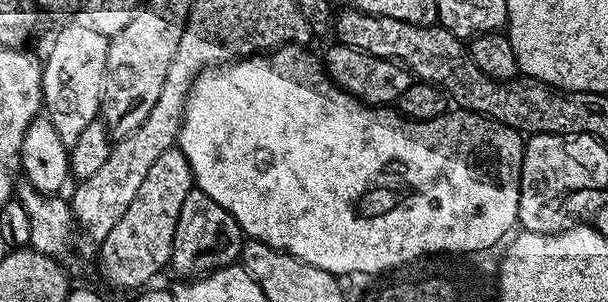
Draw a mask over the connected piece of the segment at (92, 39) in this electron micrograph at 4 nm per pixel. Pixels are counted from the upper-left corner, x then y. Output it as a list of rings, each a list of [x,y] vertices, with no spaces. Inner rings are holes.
[[[85,22],[70,24],[50,44],[50,53],[42,65],[42,103],[44,116],[56,128],[67,146],[74,144],[88,122],[99,119],[102,107],[102,83],[106,73],[109,39],[92,30]]]

